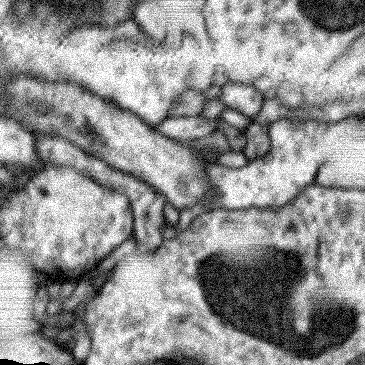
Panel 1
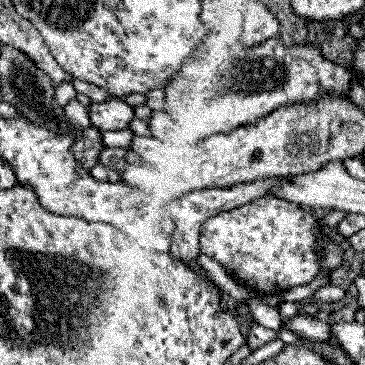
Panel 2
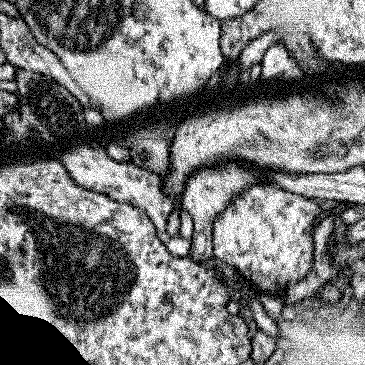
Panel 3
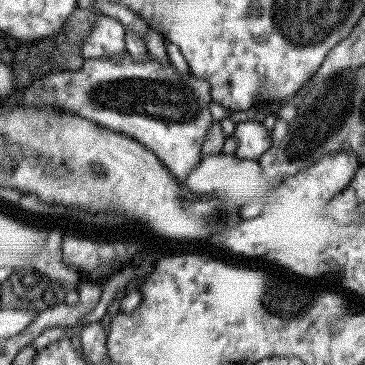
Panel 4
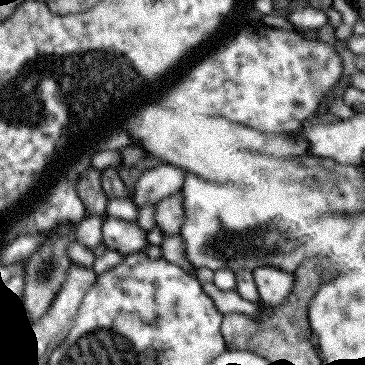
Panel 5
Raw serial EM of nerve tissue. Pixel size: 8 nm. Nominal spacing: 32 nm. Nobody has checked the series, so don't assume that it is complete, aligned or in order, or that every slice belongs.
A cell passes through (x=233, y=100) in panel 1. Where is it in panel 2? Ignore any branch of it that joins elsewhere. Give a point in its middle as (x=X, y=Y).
(x=113, y=116)

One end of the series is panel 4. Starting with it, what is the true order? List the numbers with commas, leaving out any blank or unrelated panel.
4, 3, 2, 5, 1

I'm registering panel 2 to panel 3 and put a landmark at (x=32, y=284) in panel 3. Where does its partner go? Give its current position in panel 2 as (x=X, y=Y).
(x=24, y=316)

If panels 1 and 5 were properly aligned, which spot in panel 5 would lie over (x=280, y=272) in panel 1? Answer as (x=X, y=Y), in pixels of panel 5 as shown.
(x=82, y=120)

